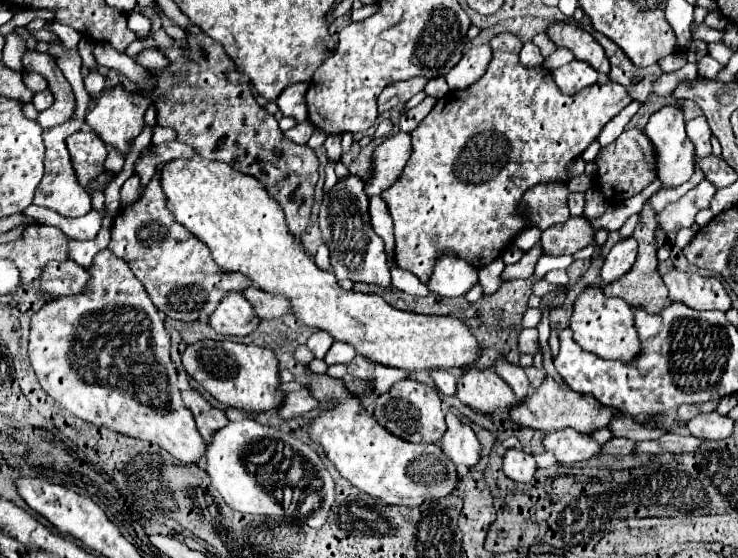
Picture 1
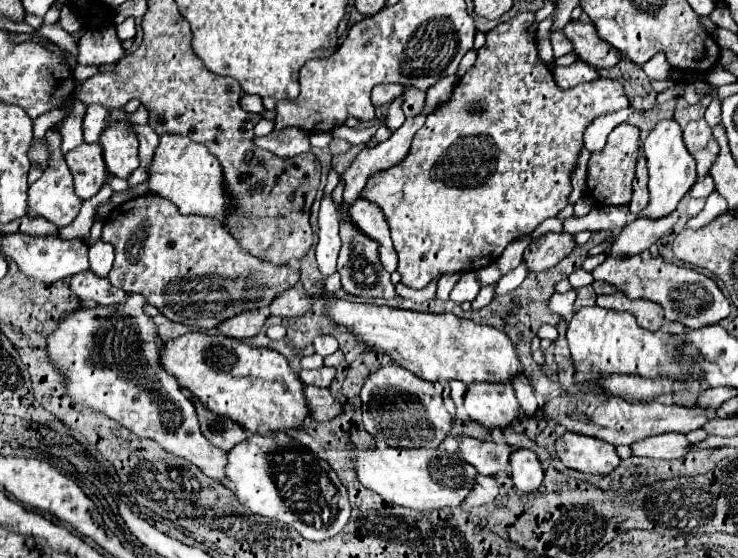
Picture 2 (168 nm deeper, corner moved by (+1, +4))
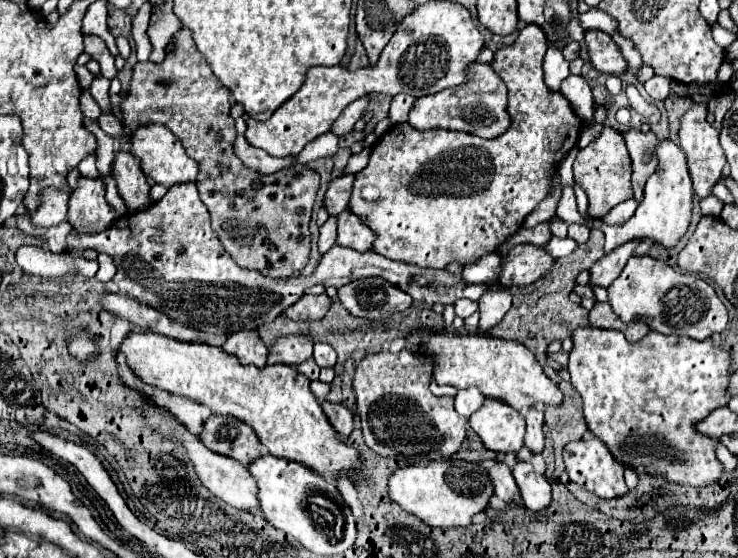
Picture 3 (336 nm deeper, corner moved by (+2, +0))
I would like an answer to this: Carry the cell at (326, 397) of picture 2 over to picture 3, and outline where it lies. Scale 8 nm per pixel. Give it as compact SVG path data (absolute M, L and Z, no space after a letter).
M322 401L320 403L324 415L328 417L330 425L342 435L342 437L348 437L352 427L354 427L354 421L352 421L352 411L346 409L344 405L336 405L336 403L330 403L330 401Z

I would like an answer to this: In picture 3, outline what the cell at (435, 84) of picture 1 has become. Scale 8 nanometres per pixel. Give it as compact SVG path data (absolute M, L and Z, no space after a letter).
M364 147L364 149L358 153L358 157L352 155L344 173L358 173L358 171L362 171L362 169L366 167L366 163L368 163L370 153L372 153L372 147Z

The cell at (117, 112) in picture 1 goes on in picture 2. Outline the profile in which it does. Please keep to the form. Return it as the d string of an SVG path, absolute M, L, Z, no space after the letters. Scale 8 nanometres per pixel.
M107 123L107 129L101 135L101 149L107 171L115 177L129 179L139 167L137 137L131 123Z

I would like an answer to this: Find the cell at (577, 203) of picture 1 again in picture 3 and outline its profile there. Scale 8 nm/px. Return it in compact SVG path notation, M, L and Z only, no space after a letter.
M552 219L550 221L544 221L540 225L536 225L534 229L520 229L516 235L512 235L500 249L498 253L506 253L506 249L512 249L514 245L518 243L536 243L536 245L546 245L550 239L552 239L552 231L550 231L550 225L552 225Z

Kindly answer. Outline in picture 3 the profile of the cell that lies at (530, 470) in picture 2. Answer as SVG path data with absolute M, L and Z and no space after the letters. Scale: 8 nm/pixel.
M518 461L514 467L514 479L520 487L522 501L532 511L542 511L550 503L550 483L544 475L538 475L526 461Z

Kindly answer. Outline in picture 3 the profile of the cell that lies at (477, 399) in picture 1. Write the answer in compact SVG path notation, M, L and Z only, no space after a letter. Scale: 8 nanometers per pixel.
M490 397L484 399L482 407L472 413L468 421L472 431L484 441L484 445L496 453L518 453L524 443L524 417L516 409L510 409L510 405L506 405L504 401L494 401Z

